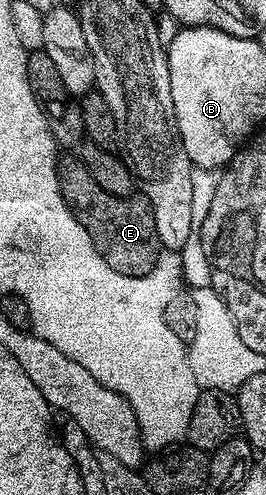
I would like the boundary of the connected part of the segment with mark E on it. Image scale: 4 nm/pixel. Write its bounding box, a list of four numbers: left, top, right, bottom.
[60,163,162,276]

